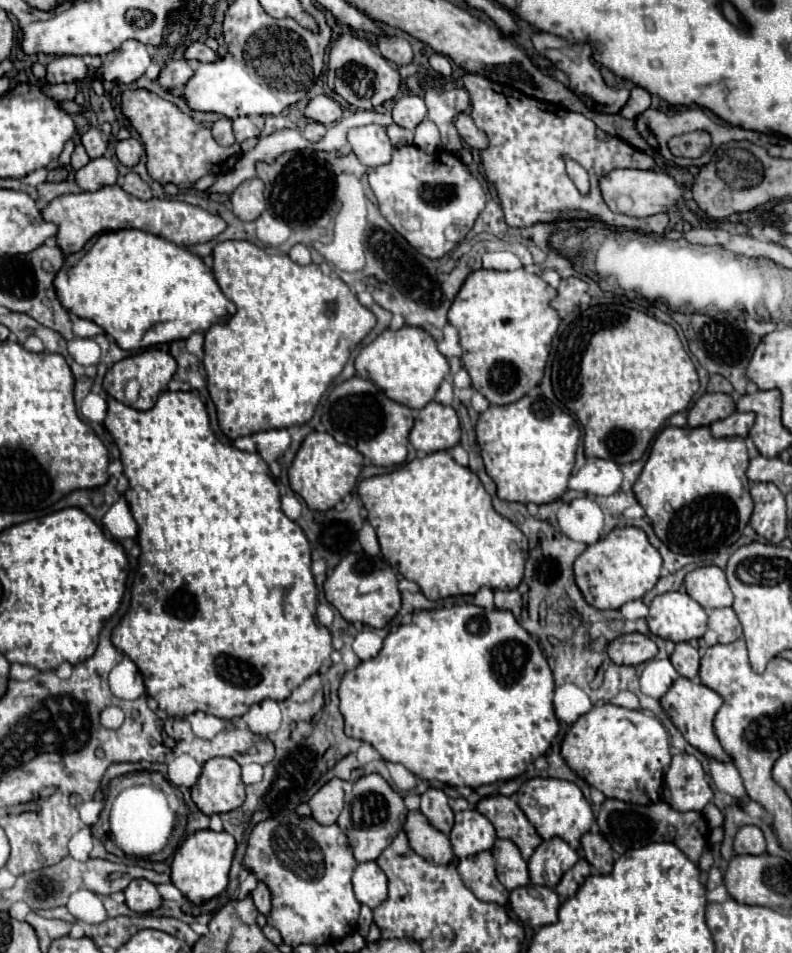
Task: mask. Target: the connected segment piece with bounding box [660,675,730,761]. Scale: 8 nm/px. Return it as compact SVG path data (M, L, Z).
M698 675L694 679L678 677L672 683L672 687L668 689L668 693L660 699L660 705L690 745L700 749L706 757L714 757L714 759L720 759L720 761L730 761L730 757L724 753L724 749L720 747L720 743L718 743L718 739L712 731L712 719L718 713L718 709L722 707L722 697L718 693L714 693L712 689L708 689L706 685L702 685Z

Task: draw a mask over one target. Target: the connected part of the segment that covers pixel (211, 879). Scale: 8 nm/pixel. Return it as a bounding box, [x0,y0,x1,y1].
[170,829,236,903]

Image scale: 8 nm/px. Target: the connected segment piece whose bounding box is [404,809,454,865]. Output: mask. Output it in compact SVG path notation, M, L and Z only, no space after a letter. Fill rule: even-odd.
M420 809L408 811L406 823L404 823L404 833L408 835L410 847L426 861L444 865L454 859L448 835L434 829Z

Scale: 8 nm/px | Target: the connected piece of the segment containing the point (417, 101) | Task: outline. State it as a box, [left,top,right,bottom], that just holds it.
[392,93,428,129]

